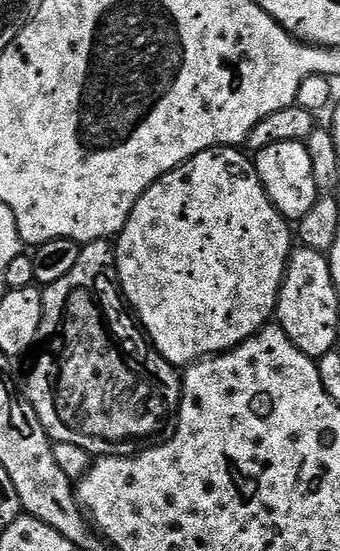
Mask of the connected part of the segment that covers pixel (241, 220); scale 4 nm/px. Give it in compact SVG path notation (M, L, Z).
M237 147L209 148L159 178L136 202L128 222L116 237L114 250L114 257L118 260L118 283L122 286L122 295L127 305L136 313L141 327L154 346L154 351L159 352L172 365L189 366L205 357L218 356L221 352L231 352L236 346L240 346L248 338L255 336L261 328L267 327L275 315L278 306L278 291L282 289L286 263L290 260L292 251L290 234L292 238L291 225L285 216L281 216L275 210L274 204L268 198L258 172L254 169L253 159Z

